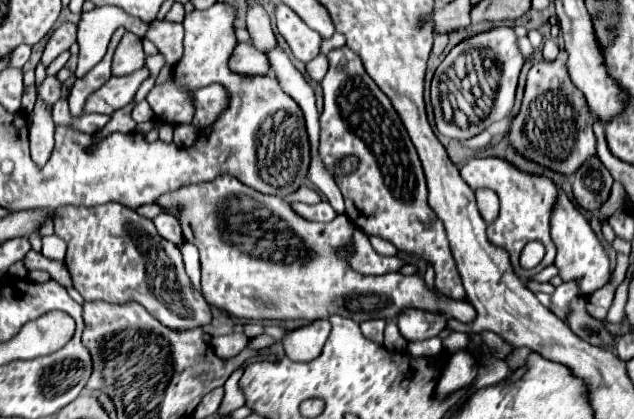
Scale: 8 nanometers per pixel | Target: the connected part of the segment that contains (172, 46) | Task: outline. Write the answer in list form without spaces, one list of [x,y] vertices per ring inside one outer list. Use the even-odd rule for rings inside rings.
[[[154,20],[148,28],[148,40],[156,44],[160,54],[164,56],[166,63],[161,69],[156,85],[160,85],[172,77],[176,62],[184,54],[182,46],[182,36],[184,36],[184,26],[168,20]]]

